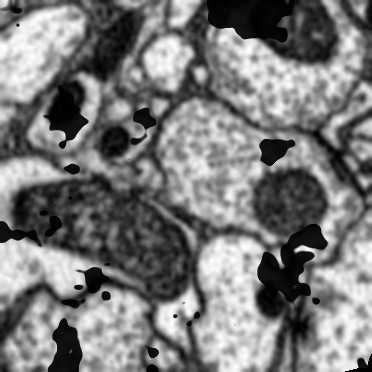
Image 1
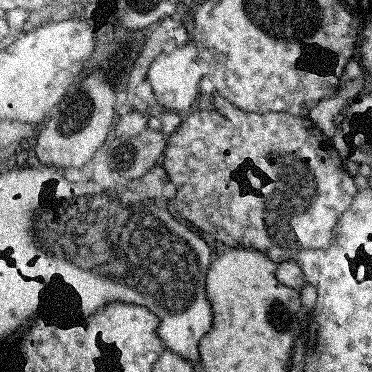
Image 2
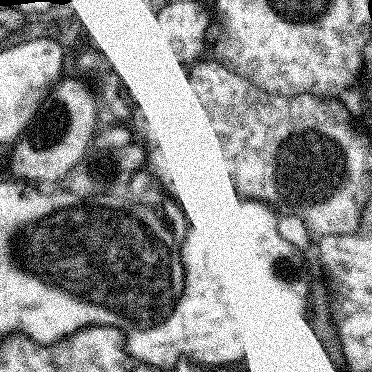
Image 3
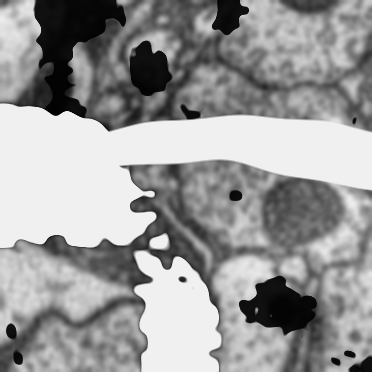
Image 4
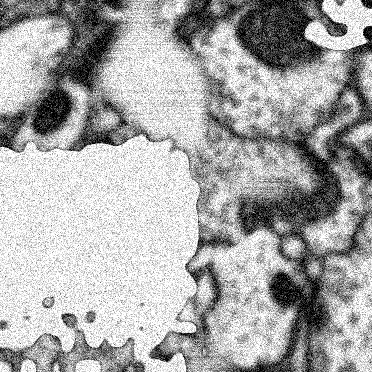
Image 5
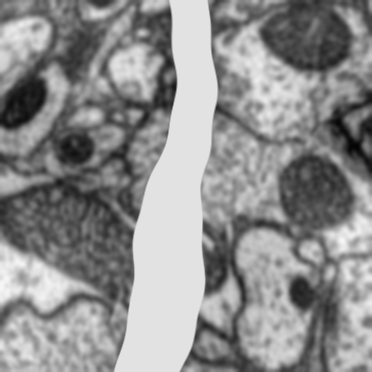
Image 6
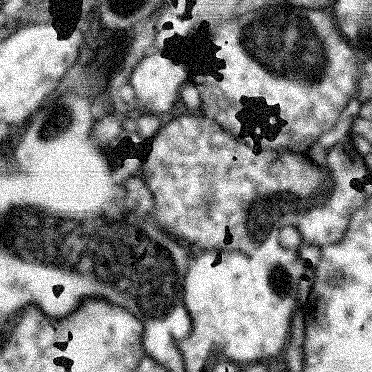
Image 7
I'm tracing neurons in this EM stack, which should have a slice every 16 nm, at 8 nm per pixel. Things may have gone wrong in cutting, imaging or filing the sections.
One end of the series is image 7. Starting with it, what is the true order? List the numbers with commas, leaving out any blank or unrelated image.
7, 1, 5, 2, 6, 4, 3

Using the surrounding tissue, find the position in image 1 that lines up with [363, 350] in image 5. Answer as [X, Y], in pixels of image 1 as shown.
[349, 361]

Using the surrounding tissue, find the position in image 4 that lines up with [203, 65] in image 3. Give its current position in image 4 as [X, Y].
[202, 64]

